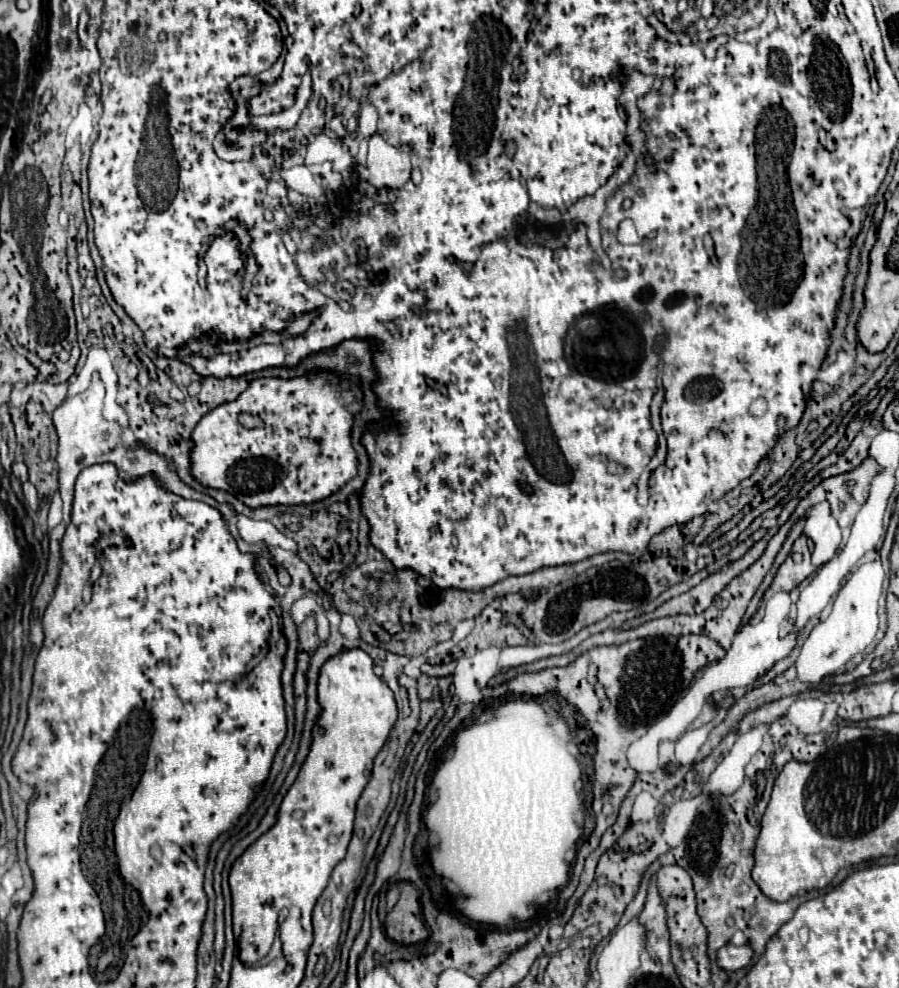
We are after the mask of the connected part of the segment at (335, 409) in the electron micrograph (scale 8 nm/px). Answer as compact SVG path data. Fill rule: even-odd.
M321 375L297 379L255 379L247 391L235 401L223 403L209 411L193 429L191 441L191 475L211 489L233 493L251 509L265 505L307 505L339 491L357 471L357 457L349 441L353 415L361 409L359 403L343 405L335 401L335 391ZM249 413L261 419L259 427L247 429L237 417Z

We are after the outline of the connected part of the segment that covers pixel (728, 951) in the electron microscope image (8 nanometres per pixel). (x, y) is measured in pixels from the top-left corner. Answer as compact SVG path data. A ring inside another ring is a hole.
M727 943L725 947L721 947L717 951L717 965L725 971L737 971L749 963L751 955L753 955L753 951L749 945L735 947L733 943Z

